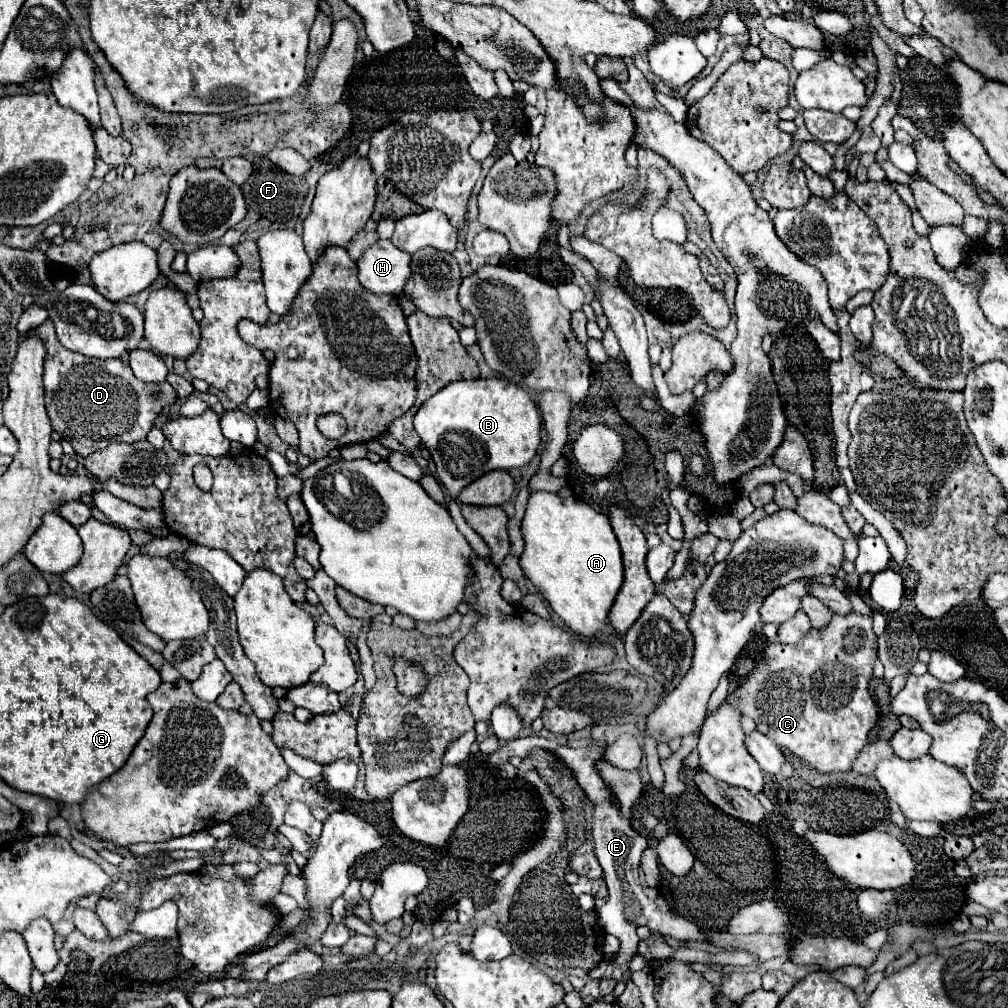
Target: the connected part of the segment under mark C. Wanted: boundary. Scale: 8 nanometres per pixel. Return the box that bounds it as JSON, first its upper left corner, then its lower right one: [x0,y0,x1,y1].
[734,613,878,771]

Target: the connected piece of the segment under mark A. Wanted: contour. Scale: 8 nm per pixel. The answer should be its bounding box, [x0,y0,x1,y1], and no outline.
[520,491,622,637]

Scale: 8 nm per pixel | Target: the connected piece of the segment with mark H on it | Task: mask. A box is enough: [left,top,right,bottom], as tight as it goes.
[356,241,410,295]

